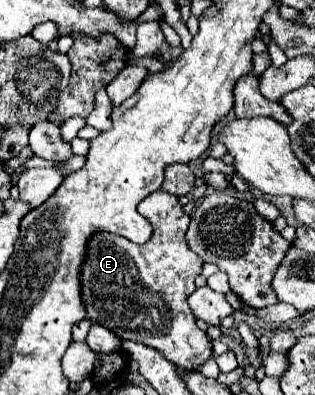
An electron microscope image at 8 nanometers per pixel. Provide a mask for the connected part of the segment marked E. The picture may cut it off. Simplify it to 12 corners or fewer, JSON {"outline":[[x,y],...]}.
{"outline":[[159,189],[143,245],[97,233],[87,317],[197,371],[211,341],[187,297],[201,257],[189,215]]}

